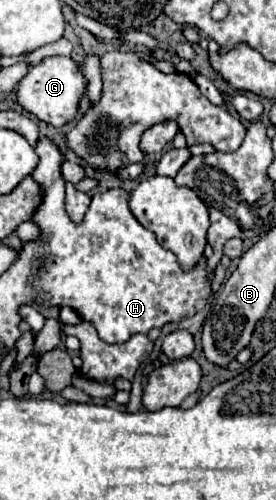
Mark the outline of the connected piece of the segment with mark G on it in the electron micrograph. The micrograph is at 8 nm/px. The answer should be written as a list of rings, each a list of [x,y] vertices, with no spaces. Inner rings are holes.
[[[52,56],[36,64],[28,72],[28,76],[18,84],[18,102],[24,110],[34,114],[36,118],[60,128],[76,118],[84,90],[86,90],[86,82],[80,66],[70,56]]]

